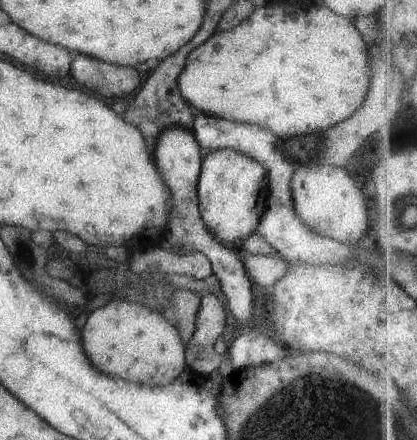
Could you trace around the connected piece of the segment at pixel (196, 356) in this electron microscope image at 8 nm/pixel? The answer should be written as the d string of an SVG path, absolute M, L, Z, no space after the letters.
M207 293L201 296L194 318L194 325L194 331L185 344L184 350L184 361L186 362L187 370L191 374L203 375L204 377L212 375L217 369L222 371L227 357L226 355L220 355L215 352L213 343L219 338L219 334L223 332L223 327L225 326L225 310L223 310L223 304L219 302L215 295Z

